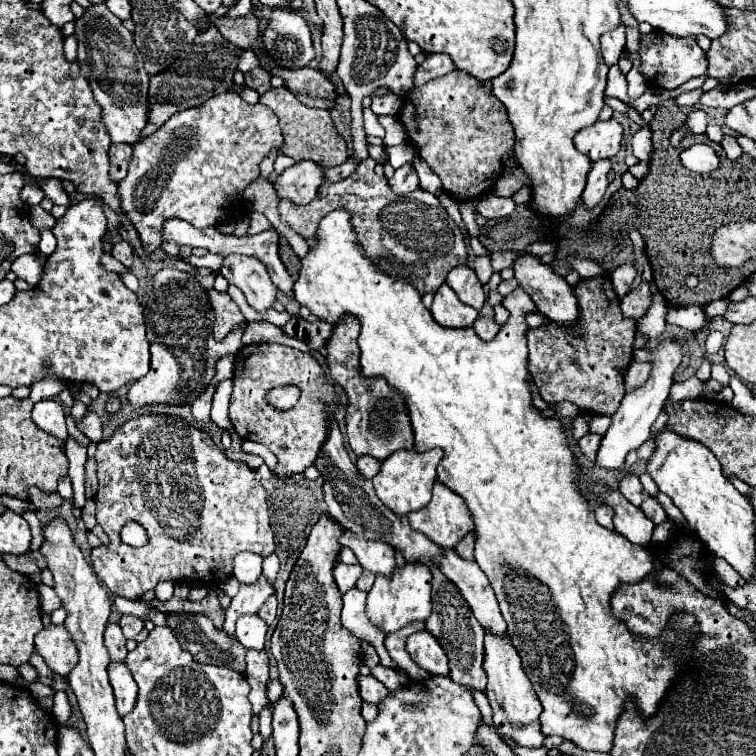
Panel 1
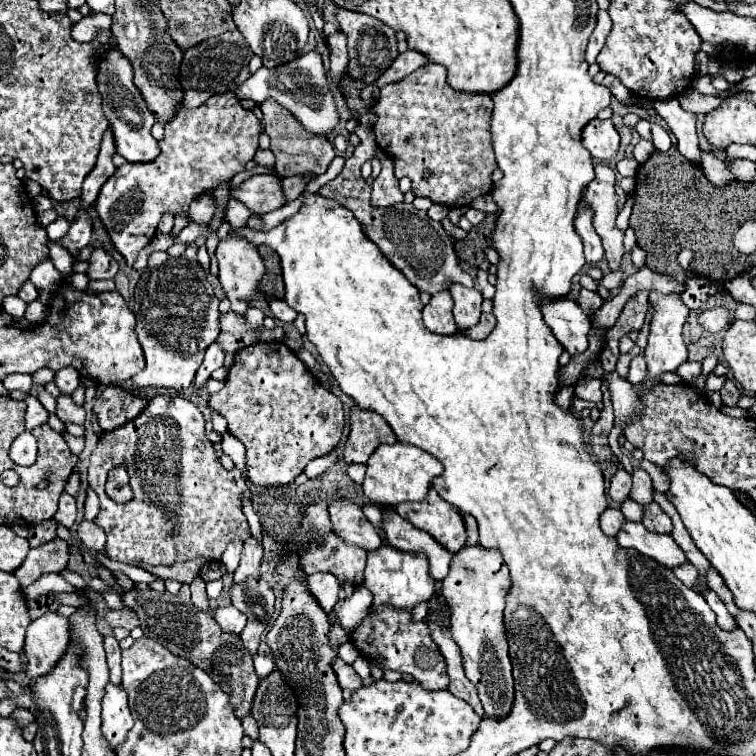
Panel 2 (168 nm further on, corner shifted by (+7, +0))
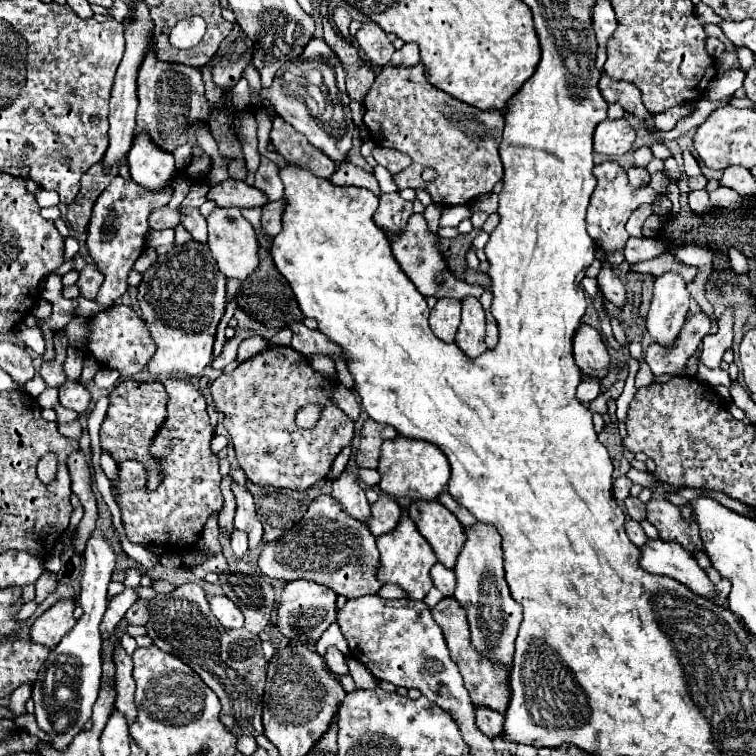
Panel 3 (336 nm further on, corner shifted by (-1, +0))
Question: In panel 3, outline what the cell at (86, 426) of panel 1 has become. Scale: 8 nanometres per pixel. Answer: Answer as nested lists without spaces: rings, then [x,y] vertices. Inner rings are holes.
[[[66,381],[60,389],[60,405],[66,409],[76,411],[78,415],[84,415],[88,411],[88,403],[90,403],[90,391],[82,385],[82,383],[74,383],[74,381]]]

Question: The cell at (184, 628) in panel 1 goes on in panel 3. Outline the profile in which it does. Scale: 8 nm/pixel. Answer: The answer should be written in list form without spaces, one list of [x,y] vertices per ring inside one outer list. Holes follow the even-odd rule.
[[[196,583],[178,585],[172,593],[158,593],[150,601],[148,637],[166,653],[190,665],[222,701],[222,723],[236,735],[260,735],[262,695],[266,683],[266,659],[258,635],[246,629],[226,629],[210,613],[206,593]]]

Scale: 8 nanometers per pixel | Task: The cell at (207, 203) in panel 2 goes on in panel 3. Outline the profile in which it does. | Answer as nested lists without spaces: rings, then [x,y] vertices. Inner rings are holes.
[[[162,207],[152,211],[154,215],[150,217],[150,225],[152,229],[168,229],[181,225],[180,213],[170,207]]]

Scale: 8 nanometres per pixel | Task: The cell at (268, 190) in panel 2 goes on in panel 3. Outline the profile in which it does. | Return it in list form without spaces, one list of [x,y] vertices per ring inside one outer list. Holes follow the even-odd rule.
[[[226,179],[224,183],[212,187],[208,191],[208,199],[216,201],[218,207],[238,207],[238,209],[268,205],[268,195],[264,191],[236,179]]]

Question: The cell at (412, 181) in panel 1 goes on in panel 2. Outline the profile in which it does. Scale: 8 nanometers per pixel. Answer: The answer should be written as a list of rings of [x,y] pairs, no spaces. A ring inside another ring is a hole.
[[[388,155],[380,157],[382,171],[378,179],[372,183],[372,205],[374,207],[390,207],[404,201],[404,195],[398,189],[398,181],[394,177],[392,159]]]

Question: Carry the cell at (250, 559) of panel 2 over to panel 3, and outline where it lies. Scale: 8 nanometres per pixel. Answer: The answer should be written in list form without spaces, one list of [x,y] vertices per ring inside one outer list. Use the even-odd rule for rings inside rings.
[[[232,485],[232,491],[236,495],[236,501],[238,501],[238,507],[236,507],[236,519],[234,519],[234,527],[240,529],[240,531],[246,531],[248,533],[248,543],[250,543],[250,549],[256,549],[262,545],[262,535],[264,535],[264,529],[262,529],[262,523],[258,521],[256,517],[256,509],[254,509],[254,499],[252,495],[240,487],[240,485]]]

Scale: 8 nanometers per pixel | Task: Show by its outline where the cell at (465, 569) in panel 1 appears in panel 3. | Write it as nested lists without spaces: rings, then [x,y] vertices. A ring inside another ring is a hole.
[[[380,495],[380,499],[372,505],[372,519],[368,521],[370,531],[378,535],[386,535],[398,527],[398,519],[402,517],[402,507],[388,495]]]

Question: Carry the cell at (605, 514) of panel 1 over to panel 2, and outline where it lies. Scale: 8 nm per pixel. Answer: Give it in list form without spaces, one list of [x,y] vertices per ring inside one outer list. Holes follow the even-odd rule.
[[[606,509],[606,513],[602,513],[602,517],[600,517],[602,531],[604,531],[608,537],[616,537],[624,523],[626,523],[626,519],[624,519],[622,511],[618,511],[618,509]]]

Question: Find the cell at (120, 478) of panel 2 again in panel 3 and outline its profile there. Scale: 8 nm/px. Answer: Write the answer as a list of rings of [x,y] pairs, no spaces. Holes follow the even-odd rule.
[[[132,379],[120,381],[110,393],[110,407],[100,429],[100,445],[102,449],[108,449],[112,453],[116,463],[126,459],[136,459],[146,467],[148,473],[146,487],[151,491],[158,487],[160,473],[158,467],[154,465],[154,459],[148,453],[148,445],[166,417],[166,401],[168,395],[160,381],[152,381],[152,383],[140,383]]]

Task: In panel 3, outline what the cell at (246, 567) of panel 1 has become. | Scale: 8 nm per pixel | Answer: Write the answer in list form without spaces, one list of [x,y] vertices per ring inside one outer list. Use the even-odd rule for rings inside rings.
[[[234,529],[232,537],[230,537],[230,545],[232,545],[232,551],[234,551],[234,555],[236,555],[238,559],[242,559],[242,557],[246,555],[246,551],[248,551],[248,541],[246,541],[246,533],[242,533],[242,531]]]

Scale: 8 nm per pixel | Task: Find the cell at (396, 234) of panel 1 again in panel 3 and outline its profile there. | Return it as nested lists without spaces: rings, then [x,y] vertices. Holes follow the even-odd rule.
[[[412,213],[410,221],[406,223],[406,229],[402,229],[402,233],[394,233],[394,237],[390,237],[390,243],[392,243],[392,253],[398,261],[398,265],[402,267],[402,271],[408,275],[408,279],[416,285],[416,289],[424,297],[434,295],[436,299],[442,299],[442,297],[464,299],[468,295],[480,297],[484,293],[484,289],[480,285],[470,285],[470,283],[456,279],[452,275],[444,255],[440,253],[436,233],[430,233],[430,229],[428,229],[428,225],[420,213]]]

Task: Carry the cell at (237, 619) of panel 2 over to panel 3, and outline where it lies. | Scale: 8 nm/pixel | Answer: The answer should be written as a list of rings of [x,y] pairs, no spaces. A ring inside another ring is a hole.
[[[214,595],[208,599],[210,611],[216,615],[216,619],[226,625],[228,629],[240,629],[244,627],[244,615],[238,609],[236,603],[232,603],[226,595]]]

